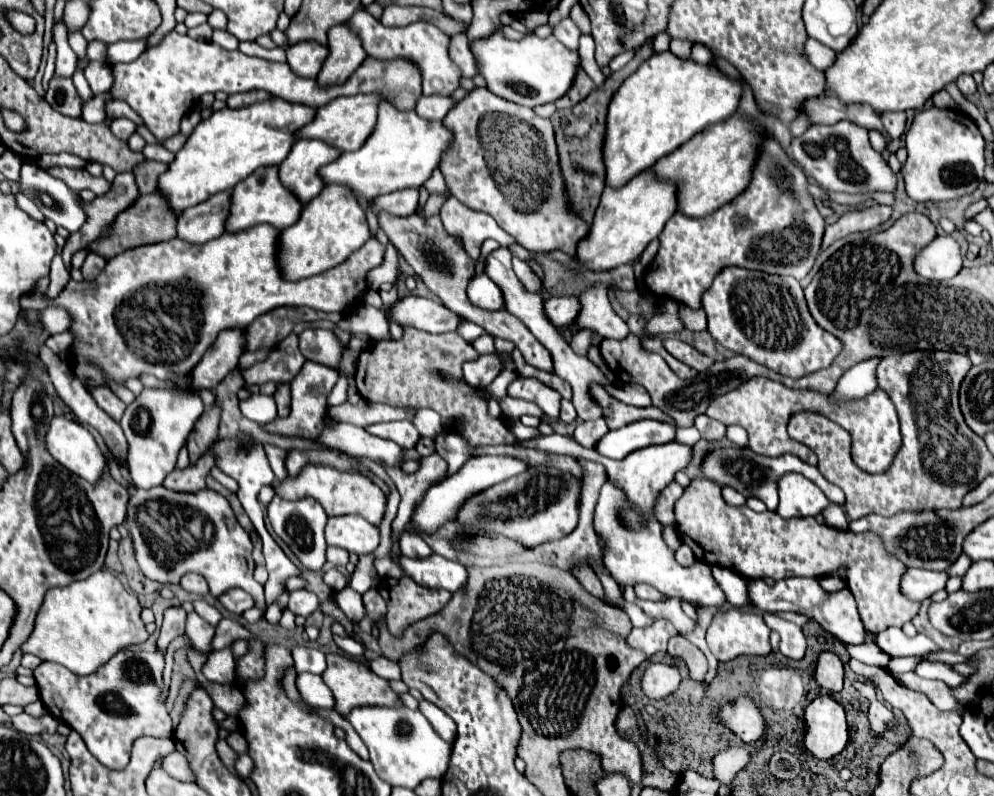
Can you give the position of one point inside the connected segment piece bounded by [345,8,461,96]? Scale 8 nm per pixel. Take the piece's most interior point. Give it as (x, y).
(425, 45)

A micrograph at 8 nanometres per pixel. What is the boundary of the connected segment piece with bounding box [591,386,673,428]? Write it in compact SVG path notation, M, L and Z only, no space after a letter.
M591 386L591 394L601 404L603 416L605 416L609 428L621 428L625 424L631 424L631 422L637 422L637 420L645 420L645 418L673 424L673 418L667 418L667 414L661 412L661 410L657 410L655 406L647 406L647 408L629 406L629 404L617 400L617 398L613 398L601 386Z

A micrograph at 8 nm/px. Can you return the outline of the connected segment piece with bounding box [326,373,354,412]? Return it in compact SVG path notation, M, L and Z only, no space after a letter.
M342 373L339 374L338 381L327 399L326 412L331 406L336 406L346 401L346 399L344 399L344 395L348 389L348 379L351 377L353 378L354 374L351 376Z

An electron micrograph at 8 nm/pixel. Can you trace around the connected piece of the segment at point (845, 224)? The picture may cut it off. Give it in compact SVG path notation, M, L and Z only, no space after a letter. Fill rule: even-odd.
M871 206L871 208L865 208L865 210L855 210L855 212L843 214L837 222L833 222L825 228L821 250L825 250L829 244L833 244L835 240L839 240L847 234L873 230L873 228L881 226L883 222L887 222L887 218L889 218L887 214L891 214L889 206ZM837 232L839 232L839 238L833 238Z

